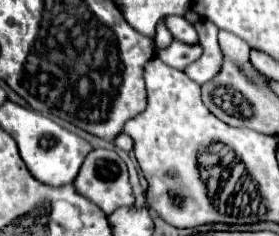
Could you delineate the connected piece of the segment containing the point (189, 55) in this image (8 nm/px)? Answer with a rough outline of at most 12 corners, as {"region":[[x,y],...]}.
{"region":[[173,39],[164,50],[154,48],[160,60],[181,71],[203,52],[199,43]]}

